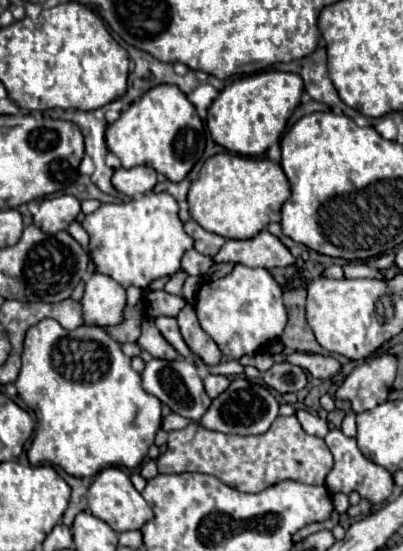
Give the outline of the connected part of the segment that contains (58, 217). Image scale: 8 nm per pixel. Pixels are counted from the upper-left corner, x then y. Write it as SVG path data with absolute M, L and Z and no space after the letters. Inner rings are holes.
M62 194L44 198L38 206L38 212L34 214L34 224L48 234L56 234L60 230L66 230L68 224L78 216L80 202L74 196Z

